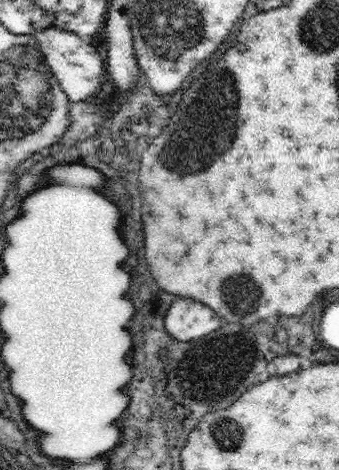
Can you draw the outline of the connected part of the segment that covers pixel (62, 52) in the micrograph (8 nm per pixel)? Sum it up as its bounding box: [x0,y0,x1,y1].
[33,26,107,103]

